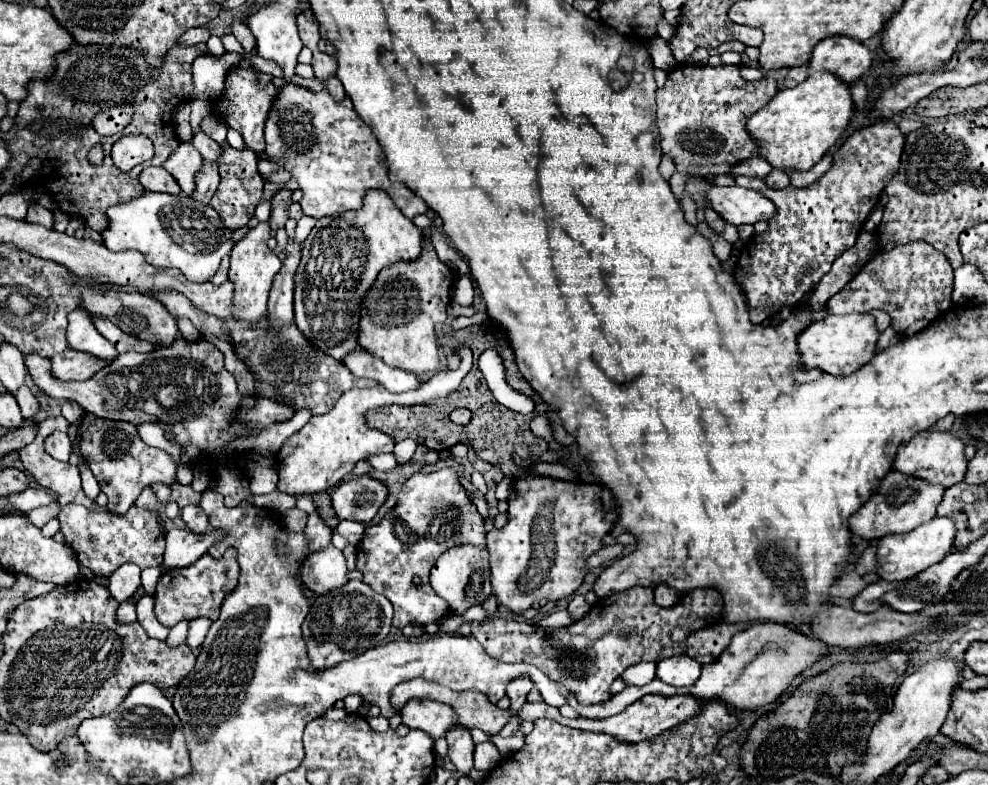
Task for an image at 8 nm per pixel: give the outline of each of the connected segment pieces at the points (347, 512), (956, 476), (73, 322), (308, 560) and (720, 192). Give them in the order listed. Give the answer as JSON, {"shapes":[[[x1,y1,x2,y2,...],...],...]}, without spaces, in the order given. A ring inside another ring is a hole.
{"shapes":[[[369,475,351,477,337,485,331,493,337,517,359,523,369,523,375,517,377,509,383,505,385,497,387,487]],[[919,431,911,441,899,445,897,457,893,461,893,469,899,469,903,473,911,473,915,477,923,477,931,483,941,483,945,487,951,487,955,483,961,483,967,473,967,457,965,457,965,443,953,435,951,431,943,433,923,433]],[[75,309,69,315,67,341,69,341,71,349,89,353,107,363,111,363,119,355,117,349,95,327,91,327,91,323,87,321,87,315,79,313,79,309]],[[333,545,319,553,313,553,311,557,305,557,301,563,301,581,317,595,341,589,349,581,347,573,347,561,343,553]],[[739,185,731,187,711,187,707,193,707,199,711,203,711,209,715,209,725,221,733,225,743,223,757,223,757,221,769,221,777,209,775,205,755,189,745,189]]]}

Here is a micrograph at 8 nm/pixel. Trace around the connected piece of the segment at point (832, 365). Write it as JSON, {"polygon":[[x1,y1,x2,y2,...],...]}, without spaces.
{"polygon":[[849,313,849,315,827,315,821,321,813,321,797,339,801,363,805,367,817,367,831,375,849,375,861,369,875,355,879,329,871,313]]}

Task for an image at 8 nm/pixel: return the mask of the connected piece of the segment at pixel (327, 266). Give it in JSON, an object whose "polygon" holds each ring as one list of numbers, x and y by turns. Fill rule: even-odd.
{"polygon":[[371,189,363,201,363,207,357,211,319,219,301,245,301,263,295,273,295,325,305,339,337,361,343,361,347,353,355,351,359,345,359,313,363,297,375,283,375,277,381,269,399,261,415,261,421,255,421,241,423,237,419,227,415,227,413,221,409,221,383,191]]}

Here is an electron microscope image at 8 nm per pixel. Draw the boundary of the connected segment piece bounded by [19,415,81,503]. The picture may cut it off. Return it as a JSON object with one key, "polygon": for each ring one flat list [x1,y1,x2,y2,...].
{"polygon":[[61,415,58,417,49,417,39,423,39,433,33,443,23,447,19,451,23,469,45,489,51,489,59,495,59,501,71,503,81,489,81,477,79,477,79,467,71,463,61,463,53,459,45,451,45,439,53,431,68,430,69,423]]}

